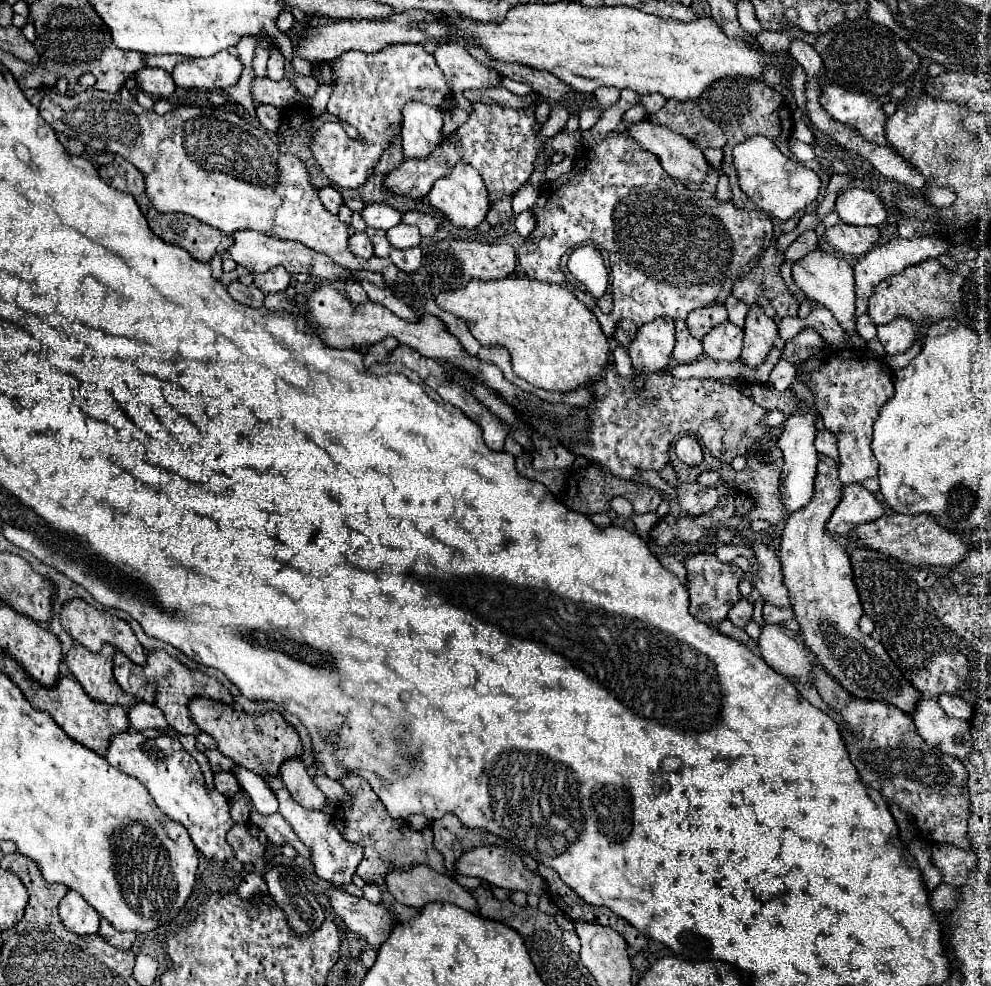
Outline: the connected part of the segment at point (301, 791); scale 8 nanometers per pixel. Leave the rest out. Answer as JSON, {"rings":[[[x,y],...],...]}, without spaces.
{"rings":[[[298,757],[288,759],[280,767],[280,777],[282,777],[284,785],[288,787],[288,791],[292,793],[292,797],[298,799],[300,805],[304,805],[308,809],[318,809],[318,811],[324,807],[326,795],[316,787],[316,783],[308,775],[308,769],[302,759],[298,759]]]}

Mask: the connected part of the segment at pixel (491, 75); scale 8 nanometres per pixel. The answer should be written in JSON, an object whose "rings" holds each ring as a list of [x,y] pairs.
{"rings":[[[442,43],[434,51],[434,59],[442,69],[446,81],[452,87],[452,97],[456,99],[458,107],[472,111],[472,103],[462,97],[466,89],[480,89],[488,85],[500,85],[500,75],[466,53],[466,49],[458,43]]]}

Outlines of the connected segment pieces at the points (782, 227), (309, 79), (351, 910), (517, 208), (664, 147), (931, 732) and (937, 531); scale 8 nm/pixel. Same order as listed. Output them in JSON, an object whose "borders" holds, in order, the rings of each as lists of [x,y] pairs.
{"borders":[[[[796,213],[790,221],[780,221],[780,219],[772,219],[772,223],[774,223],[774,239],[778,239],[778,235],[780,233],[790,233],[796,225],[798,225],[798,221],[800,221],[800,217],[802,217],[802,213]]],[[[290,67],[286,79],[290,79],[294,89],[298,93],[302,93],[304,97],[312,97],[316,93],[316,89],[318,89],[318,83],[316,83],[316,79],[312,75],[300,75],[300,73],[294,71],[294,67]]],[[[328,887],[326,897],[332,903],[334,913],[370,945],[380,945],[392,931],[394,921],[382,905],[374,905],[366,899],[358,899],[342,887]]],[[[524,183],[518,189],[518,193],[512,197],[512,211],[514,211],[514,215],[520,215],[522,211],[530,211],[534,207],[536,199],[538,199],[538,189],[532,187],[530,183]]],[[[638,121],[632,127],[628,127],[624,133],[628,133],[642,149],[658,155],[658,159],[660,159],[662,167],[668,171],[668,175],[682,179],[684,183],[688,183],[688,181],[702,183],[704,181],[706,169],[708,169],[704,153],[694,143],[690,143],[690,139],[686,139],[684,135],[678,135],[678,133],[670,131],[668,127],[662,127],[662,125],[650,123],[650,121]]],[[[924,697],[918,703],[918,709],[912,715],[912,721],[920,737],[930,747],[936,747],[942,753],[954,755],[960,761],[964,759],[964,755],[970,755],[970,747],[974,745],[974,739],[970,739],[970,723],[948,717],[942,711],[942,707],[938,707],[936,699]]],[[[892,513],[884,515],[872,523],[860,525],[856,531],[856,539],[870,549],[896,557],[910,565],[942,565],[952,567],[966,557],[966,537],[960,537],[954,531],[946,531],[934,523],[932,515],[902,515]]]]}

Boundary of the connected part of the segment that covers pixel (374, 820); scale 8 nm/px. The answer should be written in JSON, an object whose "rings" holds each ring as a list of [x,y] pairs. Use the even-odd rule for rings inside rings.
{"rings":[[[348,773],[346,777],[340,779],[340,783],[348,789],[348,793],[354,797],[354,805],[352,807],[338,807],[334,813],[334,825],[338,827],[338,831],[342,833],[342,837],[350,843],[356,843],[364,849],[364,859],[360,861],[356,875],[362,877],[366,883],[384,883],[384,877],[390,869],[408,869],[416,863],[426,863],[432,869],[436,869],[438,873],[446,873],[446,865],[444,859],[440,855],[440,851],[434,847],[432,839],[432,829],[426,827],[424,831],[412,831],[408,825],[402,823],[402,827],[388,815],[386,807],[382,805],[382,821],[380,821],[380,811],[378,811],[378,803],[382,803],[378,799],[378,795],[372,791],[370,783],[366,783],[366,779]]]}

